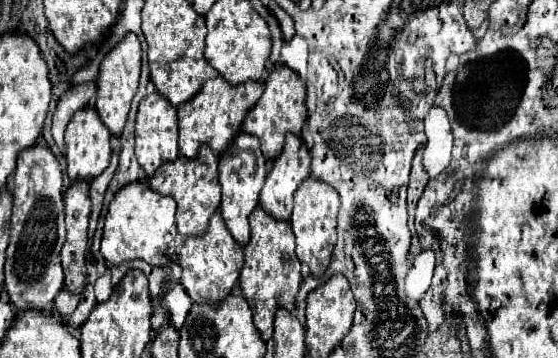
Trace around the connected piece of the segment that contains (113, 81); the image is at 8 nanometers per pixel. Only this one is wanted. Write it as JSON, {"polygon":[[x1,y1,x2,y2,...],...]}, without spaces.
{"polygon":[[129,32,103,58,103,64,101,64,99,76,97,76,97,104,95,104,95,108,97,108,103,124,115,136,119,136,123,126,125,126,129,106,131,106,131,98,135,96,135,90,137,90,137,84,139,84,139,72,141,72,141,44,139,44,137,36]]}

